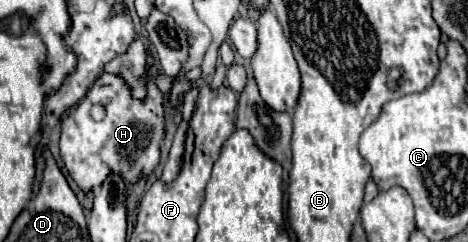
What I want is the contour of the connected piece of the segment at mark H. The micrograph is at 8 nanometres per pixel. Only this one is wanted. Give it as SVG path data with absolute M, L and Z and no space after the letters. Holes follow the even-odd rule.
M102 73L84 99L80 99L80 103L62 119L60 155L70 177L84 193L100 187L110 173L118 173L126 185L134 185L158 167L164 129L164 95L152 77L146 77L146 97L136 99L132 97L132 87L128 87L120 75ZM98 103L106 109L102 121L94 121L90 115L90 109Z

